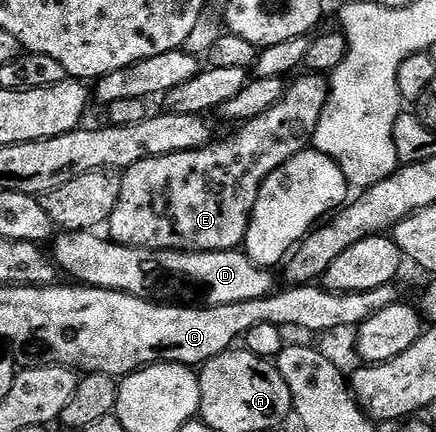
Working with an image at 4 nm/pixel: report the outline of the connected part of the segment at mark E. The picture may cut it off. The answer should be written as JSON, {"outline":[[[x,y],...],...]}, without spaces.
{"outline":[[[322,76],[295,77],[286,94],[268,112],[241,123],[235,134],[211,141],[199,150],[176,152],[140,160],[121,171],[120,200],[108,223],[108,237],[141,250],[187,250],[188,252],[224,252],[239,249],[246,241],[248,224],[256,204],[256,196],[268,176],[280,164],[292,160],[314,141],[316,124],[330,98],[330,83]]]}

